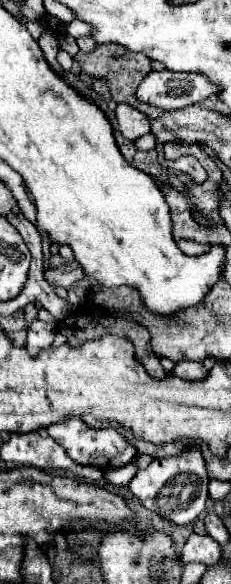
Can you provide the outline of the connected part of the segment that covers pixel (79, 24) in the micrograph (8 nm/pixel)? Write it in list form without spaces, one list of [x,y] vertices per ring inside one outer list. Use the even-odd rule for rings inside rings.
[[[72,20],[66,28],[66,32],[74,38],[80,38],[80,36],[92,36],[92,26],[88,22],[82,22],[82,20]]]

